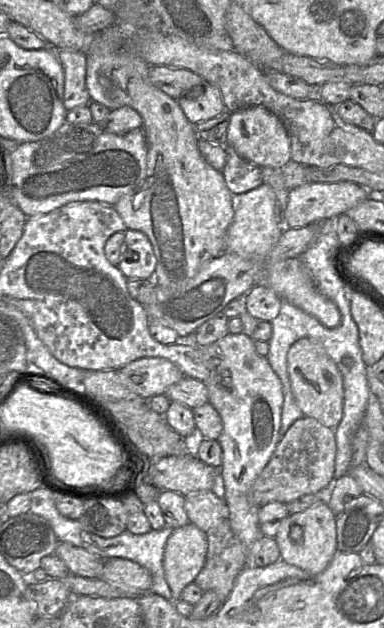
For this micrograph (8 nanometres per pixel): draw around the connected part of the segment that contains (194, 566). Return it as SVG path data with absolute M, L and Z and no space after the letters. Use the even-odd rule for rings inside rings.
M194 524L173 530L163 554L164 575L172 603L180 600L183 589L194 582L204 567L207 549L207 533Z

